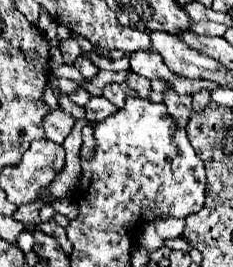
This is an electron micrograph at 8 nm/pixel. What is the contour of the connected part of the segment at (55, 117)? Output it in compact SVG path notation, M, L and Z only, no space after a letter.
M49 111L43 119L43 127L45 127L45 137L51 139L51 141L57 141L57 143L63 143L65 137L69 135L69 131L73 129L73 123L75 119L65 113L65 111Z

